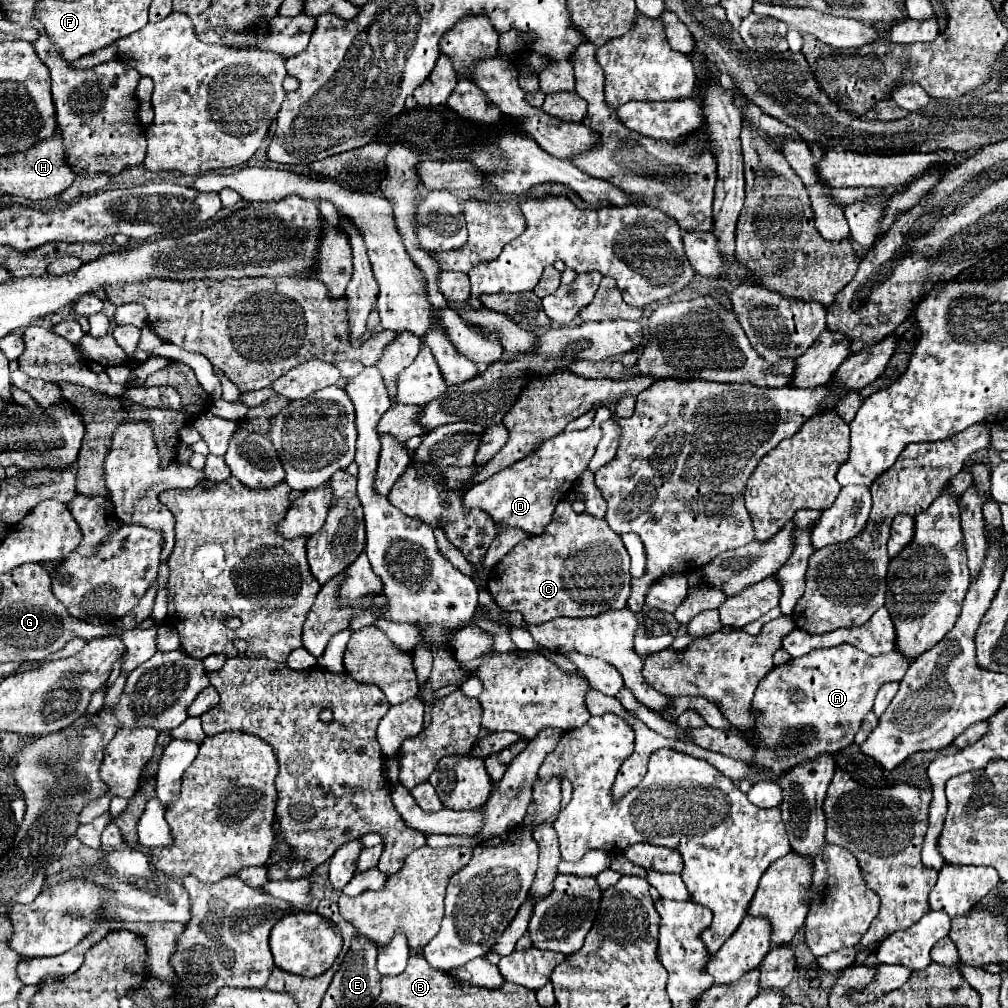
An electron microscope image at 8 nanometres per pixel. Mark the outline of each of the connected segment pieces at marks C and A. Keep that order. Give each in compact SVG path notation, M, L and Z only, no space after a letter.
M562 501L542 535L518 543L492 569L488 589L504 611L520 611L524 621L534 625L534 619L596 617L608 609L624 609L630 581L630 557L620 535L612 533L604 519L574 513L572 505Z
M846 643L832 649L816 649L804 657L790 659L788 663L774 667L760 681L754 693L754 699L750 703L750 711L754 715L754 731L748 743L756 751L752 765L746 761L710 751L710 749L702 749L694 743L686 743L686 741L682 743L682 741L662 737L656 731L648 729L640 719L632 717L620 705L616 697L608 697L600 691L590 691L586 697L590 715L616 713L636 729L636 737L638 737L638 751L632 757L628 757L628 761L622 763L618 777L612 785L612 801L622 799L632 787L636 787L642 781L646 773L646 761L650 753L658 747L668 747L668 749L686 753L690 757L710 761L710 765L714 765L720 773L724 773L724 777L732 781L748 779L752 785L760 781L776 781L776 777L786 773L788 769L802 765L804 761L814 761L816 757L824 753L834 755L854 741L854 735L858 733L862 719L866 717L866 713L872 711L874 697L880 685L888 681L900 681L908 665L910 665L908 659L900 655L898 651L872 657Z

